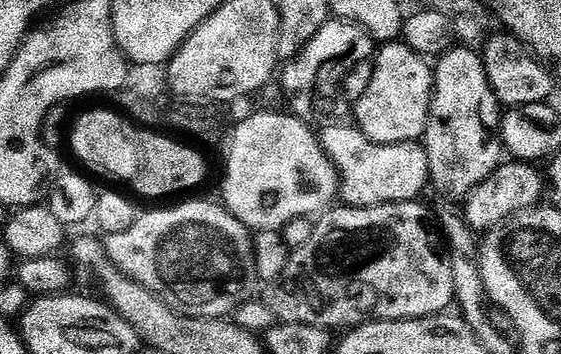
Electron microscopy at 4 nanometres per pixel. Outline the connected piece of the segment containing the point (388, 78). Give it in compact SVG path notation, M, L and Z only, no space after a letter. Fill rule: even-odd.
M395 40L383 45L373 59L374 71L366 91L358 98L354 114L356 125L373 142L391 146L401 142L417 142L425 135L430 119L430 98L434 94L434 72L431 63L411 46Z

